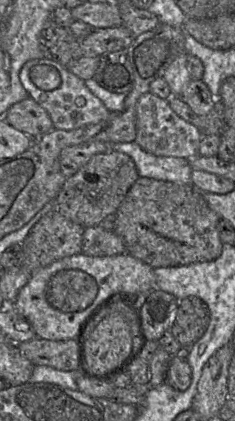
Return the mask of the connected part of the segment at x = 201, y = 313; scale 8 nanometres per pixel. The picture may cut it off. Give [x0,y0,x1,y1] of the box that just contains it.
[169,296,210,352]

